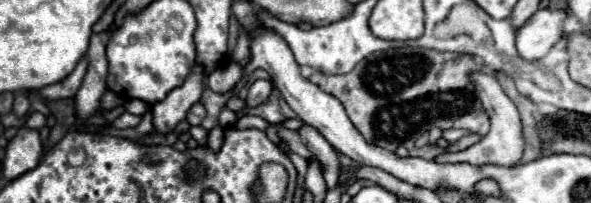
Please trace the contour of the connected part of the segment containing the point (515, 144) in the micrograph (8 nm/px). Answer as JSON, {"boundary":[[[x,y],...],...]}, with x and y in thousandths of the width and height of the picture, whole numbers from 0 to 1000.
{"boundary":[[[805,360],[805,379],[799,379],[802,419],[805,419],[805,458],[822,537],[822,557],[829,567],[829,645],[826,665],[809,695],[805,714],[775,744],[775,754],[758,754],[751,744],[748,764],[741,764],[734,793],[738,803],[799,803],[799,813],[846,813],[846,823],[870,823],[880,803],[883,764],[887,764],[887,655],[883,655],[883,606],[880,606],[880,567],[873,517],[856,478],[856,458],[849,448],[846,409],[839,379],[826,379],[816,360]]]}

